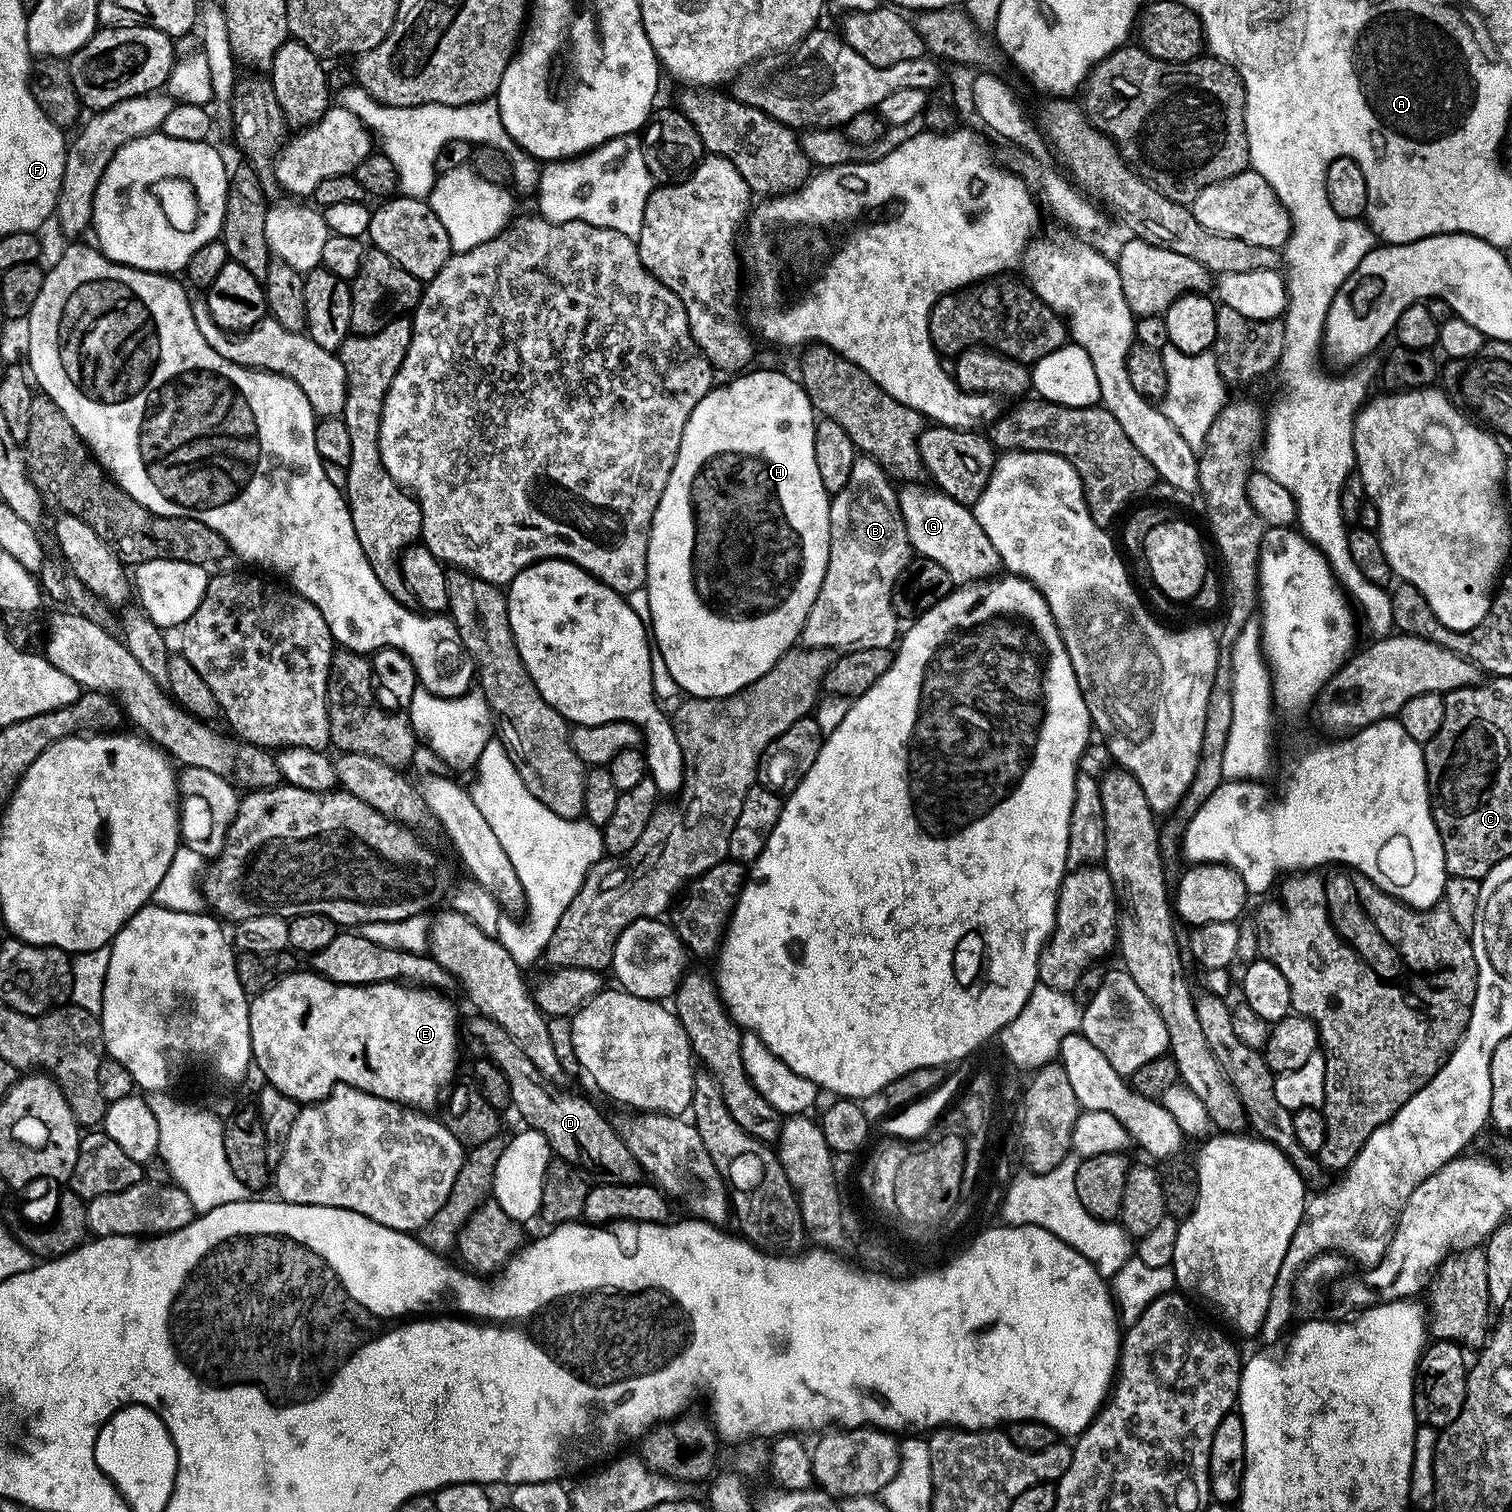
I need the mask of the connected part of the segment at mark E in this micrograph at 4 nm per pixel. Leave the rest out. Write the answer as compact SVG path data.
M297 970L282 978L270 990L251 997L248 1005L250 1014L250 1042L252 1043L252 1058L255 1067L264 1071L269 1085L282 1094L294 1098L297 1105L314 1104L317 1100L325 1100L335 1084L349 1084L363 1092L374 1094L378 1098L394 1100L409 1108L417 1110L432 1110L437 1107L442 1093L457 1079L456 1059L460 1056L460 1040L456 1037L456 1008L448 1001L445 993L437 992L434 988L418 988L403 982L382 982L381 984L335 984L318 976L311 970Z

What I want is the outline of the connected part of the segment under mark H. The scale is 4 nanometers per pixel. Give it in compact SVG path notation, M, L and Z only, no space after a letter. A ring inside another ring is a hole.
M775 370L752 371L729 379L732 381L721 388L720 385L713 387L702 398L702 402L694 406L686 422L686 430L682 430L682 442L678 446L674 470L670 470L666 490L658 502L652 528L648 531L646 587L652 619L650 636L654 647L662 654L666 670L670 670L670 678L674 678L677 689L697 700L722 698L750 686L762 678L762 674L766 674L766 670L770 670L770 666L774 666L782 654L792 649L800 639L800 631L810 614L810 606L814 606L814 598L818 598L818 590L822 590L822 578L826 578L826 566L830 558L830 494L826 486L822 486L818 462L814 462L814 430L818 413L812 407L799 379L792 377L791 380L786 373Z

